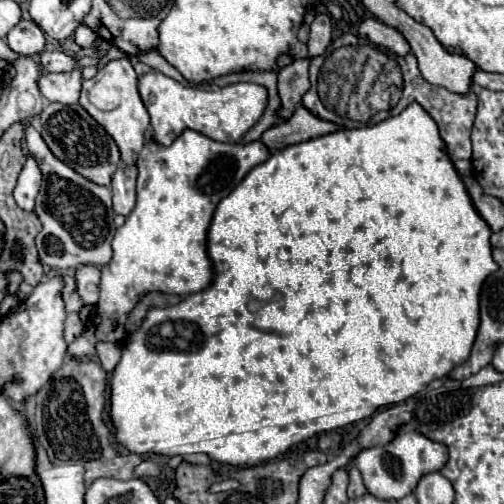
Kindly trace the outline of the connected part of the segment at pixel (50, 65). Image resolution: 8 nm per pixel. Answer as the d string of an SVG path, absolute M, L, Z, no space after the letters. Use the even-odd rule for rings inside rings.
M55 50L55 52L41 52L39 54L39 64L47 72L69 72L71 68L77 66L77 62L71 56L63 54L59 50Z

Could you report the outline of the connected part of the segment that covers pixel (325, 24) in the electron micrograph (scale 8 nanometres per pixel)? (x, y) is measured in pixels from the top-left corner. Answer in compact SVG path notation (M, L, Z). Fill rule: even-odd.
M317 14L317 18L311 24L307 48L309 48L309 58L315 58L327 50L331 44L331 16L329 14Z

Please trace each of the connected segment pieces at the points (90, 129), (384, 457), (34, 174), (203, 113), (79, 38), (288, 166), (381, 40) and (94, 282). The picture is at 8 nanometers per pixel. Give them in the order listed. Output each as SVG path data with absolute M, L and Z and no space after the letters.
M53 102L41 112L39 122L43 140L61 162L65 162L67 166L71 166L73 170L77 170L81 176L89 178L95 184L111 186L111 176L121 166L119 148L115 140L105 132L105 128L99 126L81 104L67 106Z
M399 430L393 440L385 446L373 446L373 448L363 448L355 456L355 466L359 468L365 488L369 494L373 494L379 500L401 500L403 496L415 492L419 480L425 474L439 472L447 464L447 446L439 444L435 440L429 440L421 432L403 432Z
M27 156L23 170L19 174L17 186L13 190L15 202L23 208L23 210L33 210L35 206L35 196L39 192L41 186L41 172L39 172L39 164L35 164L33 156Z
M153 70L139 78L139 94L149 110L155 140L163 146L171 144L185 128L201 132L219 142L239 142L243 134L257 124L267 106L267 90L259 84L237 82L219 90L203 90L183 86L181 82Z
M81 24L81 26L75 30L75 42L77 42L81 48L89 48L89 46L95 42L95 38L97 38L97 34L95 34L91 28L87 28L85 24Z
M409 104L401 114L391 116L375 126L363 126L363 128L339 128L331 134L319 136L319 138L311 138L307 142L299 142L293 146L287 146L283 150L279 150L277 154L273 154L267 162L255 166L243 180L241 184L229 194L225 196L213 216L213 222L209 226L209 236L207 236L207 246L209 246L209 258L213 262L215 268L215 278L213 284L197 294L187 296L181 304L177 306L169 306L169 308L151 308L149 314L145 316L143 326L129 336L129 340L123 346L123 356L121 362L117 364L113 378L111 378L111 418L113 424L117 428L117 440L131 452L135 454L165 454L165 456L185 456L185 454L193 454L193 452L205 452L209 454L213 460L223 462L223 464L235 464L235 466L253 466L253 464L261 464L262 462L273 460L279 454L285 454L291 446L305 442L307 438L319 434L319 432L329 432L335 428L343 428L351 422L363 420L363 418L371 418L377 408L381 406L391 406L391 404L399 404L411 396L415 396L417 392L421 392L429 382L439 380L443 376L447 376L451 372L451 368L455 368L455 364L463 364L463 360L467 360L467 356L471 354L471 344L475 342L475 332L479 330L479 292L483 286L483 280L495 272L495 268L499 268L499 264L495 264L491 252L491 228L489 224L479 216L479 212L475 212L475 206L471 204L471 196L467 196L467 188L461 180L461 176L455 170L455 164L451 160L451 156L447 156L447 152L443 152L443 138L439 136L439 126L435 124L435 120L431 120L431 116L427 116L427 112L423 112L421 104Z
M377 18L363 20L361 26L359 26L359 36L367 38L375 46L389 48L397 56L405 56L405 54L411 52L411 46L407 44L407 40L403 40L403 34L395 32L395 28L379 22Z
M81 266L75 272L75 284L77 284L79 298L85 304L89 304L89 306L97 304L97 298L99 298L99 280L101 280L101 270L97 266Z

